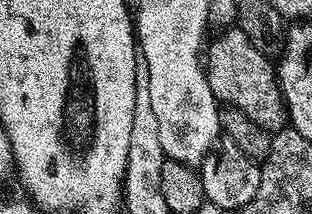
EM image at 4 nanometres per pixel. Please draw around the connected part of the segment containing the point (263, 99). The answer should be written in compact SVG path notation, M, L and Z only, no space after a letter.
M224 28L217 34L220 35L206 46L206 71L218 103L238 108L263 130L275 132L285 129L289 125L288 109L273 59L254 48L239 28Z

